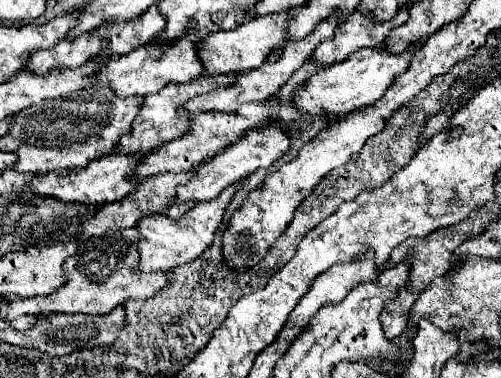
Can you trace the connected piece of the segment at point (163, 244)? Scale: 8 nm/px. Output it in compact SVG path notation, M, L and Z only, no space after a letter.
M241 183L229 185L225 191L221 191L219 197L205 201L205 203L197 203L193 209L189 209L181 219L171 219L167 215L149 215L149 217L141 217L141 221L137 223L137 231L139 231L139 241L137 241L137 251L139 251L139 265L137 271L171 271L173 267L179 267L187 261L193 261L201 255L201 251L205 251L213 237L217 227L221 225L223 213L227 203L231 201L233 193L239 189Z

